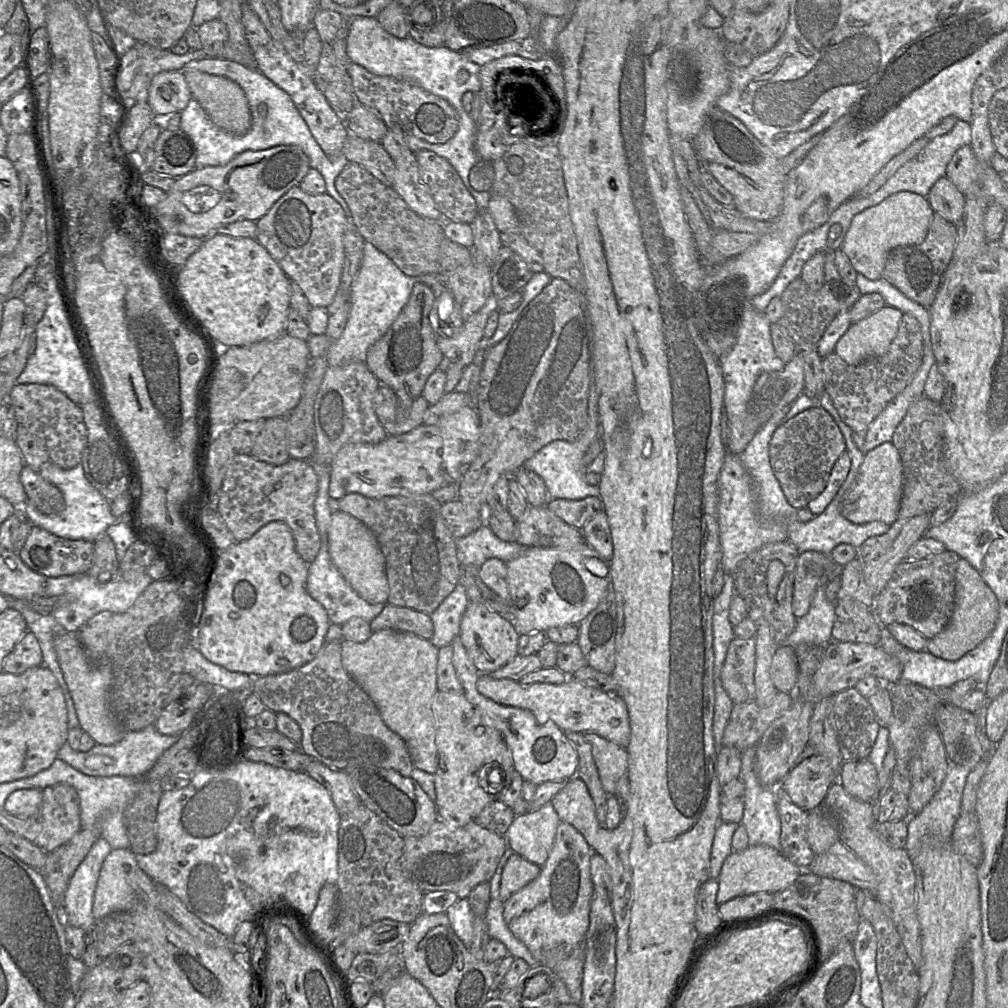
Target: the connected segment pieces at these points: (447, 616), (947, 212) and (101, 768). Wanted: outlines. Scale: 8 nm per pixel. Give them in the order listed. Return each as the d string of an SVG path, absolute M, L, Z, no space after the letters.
M458 582L453 591L429 615L434 626L429 641L438 649L451 644L459 634L461 618L468 604L465 588Z
M946 175L934 183L926 197L934 212L953 224L961 221L965 197Z
M149 725L139 731L125 732L123 738L113 745L96 744L88 752L74 751L66 742L58 751L57 758L89 776L143 778L163 752L175 744L180 736L181 734L160 734L154 725Z

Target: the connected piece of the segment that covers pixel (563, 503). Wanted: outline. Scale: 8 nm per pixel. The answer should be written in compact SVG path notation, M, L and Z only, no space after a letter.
M589 496L584 499L553 499L546 503L547 508L568 525L581 530L589 519L604 509L600 497Z

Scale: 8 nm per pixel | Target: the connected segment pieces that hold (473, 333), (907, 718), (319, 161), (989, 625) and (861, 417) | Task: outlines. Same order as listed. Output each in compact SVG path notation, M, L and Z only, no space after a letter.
M492 294L486 304L476 313L463 321L460 331L452 337L436 334L438 347L452 362L468 367L484 339L483 333L487 320L493 311L497 311L497 298Z
M901 681L890 685L889 689L892 697L893 713L888 728L879 728L874 746L867 757L878 772L882 770L883 761L889 750L889 743L890 749L895 751L897 759L905 760L905 762L909 763L918 747L921 725L932 721L932 713L940 703L948 702L966 711L975 713L985 707L989 701L986 694L978 689L974 689L964 696L957 696L952 692L951 688L930 689L918 684Z
M222 58L193 60L185 64L181 70L183 73L185 72L185 79L191 91L191 100L180 112L179 128L190 136L195 145L196 169L225 165L238 154L248 150L260 151L280 145L295 145L300 147L308 156L311 168L316 169L323 177L326 184L326 194L336 200L345 215L350 218L350 209L335 185L336 178L348 163L347 159L343 155L329 158L324 153L285 91L266 78L259 70L247 68Z
M960 558L955 573L955 605L947 626L933 638L927 639L926 651L949 661L960 659L985 640L996 626L999 602L978 571L964 558Z
M909 313L903 314L898 331L887 352L859 364L846 363L834 351L823 358L823 387L833 402L840 418L859 436L865 437L870 423L887 404L913 380L923 356L923 338L918 320Z

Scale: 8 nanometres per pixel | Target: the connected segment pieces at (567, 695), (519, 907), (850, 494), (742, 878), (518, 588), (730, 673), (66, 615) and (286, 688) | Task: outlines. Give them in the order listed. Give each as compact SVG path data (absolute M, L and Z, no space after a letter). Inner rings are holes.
M483 673L477 679L477 689L496 703L532 711L540 723L552 720L563 732L596 733L626 749L630 740L627 706L614 692L604 692L568 678L562 684L533 683L521 685L510 679L493 679Z
M561 821L538 877L504 903L503 918L508 928L540 964L550 969L565 960L586 937L594 893L590 873L593 852L574 826Z
M885 442L867 452L856 480L840 501L840 513L853 523L881 521L891 525L897 521L903 489L903 466L892 442Z
M748 845L744 850L732 852L724 861L718 877L716 902L724 904L736 897L755 893L776 893L792 885L802 869L782 852L767 845Z
M590 546L582 549L564 550L547 547L528 547L521 555L506 562L507 583L513 605L513 627L519 635L546 632L551 627L579 625L598 605L611 587L609 576L601 578L593 575L588 568L588 556L599 556Z
M734 637L728 648L722 669L723 688L734 703L754 701L756 640Z
M119 567L118 574L115 574L111 581L108 583L102 584L98 582L94 577L88 575L87 573L81 575L72 575L72 576L61 576L61 577L48 577L46 578L46 586L44 590L44 595L47 597L56 597L60 596L62 605L56 608L52 612L52 616L56 621L68 632L77 633L80 627L90 618L94 617L96 614L102 611L109 611L112 613L122 613L127 611L136 601L136 599L142 594L142 592L152 583L151 577L144 571L139 573L133 580L125 581L119 576Z
M324 637L323 645L311 661L285 673L255 677L253 692L266 708L275 713L283 712L298 723L302 731L300 750L326 766L343 771L358 765L374 765L410 776L415 766L405 741L387 727L372 699L346 672L341 661L341 647L340 641L326 642Z

